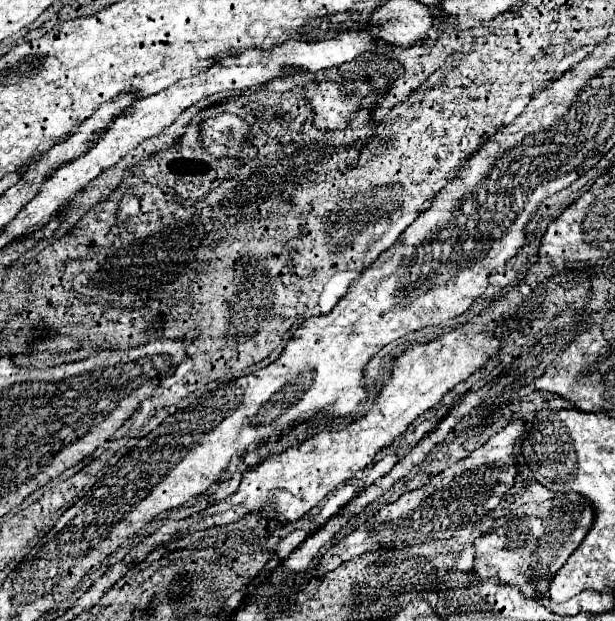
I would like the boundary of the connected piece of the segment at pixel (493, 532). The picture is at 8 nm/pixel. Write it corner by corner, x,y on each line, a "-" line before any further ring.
553,493
553,497
549,497
549,501
535,501
531,505
525,505
525,501
521,505
517,505
515,509
509,509
505,513
493,513
493,515
501,515
497,517
493,523
491,519
481,521
481,533
477,535
477,539
473,541
475,545
475,575
485,581
485,577
499,577
501,585
513,585
519,591
523,591
523,595
527,599
533,601
541,601
543,597
549,597
547,589
553,581
553,575
563,567
563,563
569,559
569,555
573,553
573,549
577,549
577,545
583,541
585,533
589,531
589,521
593,521
593,509
589,509
589,503
583,497
577,497
577,493

